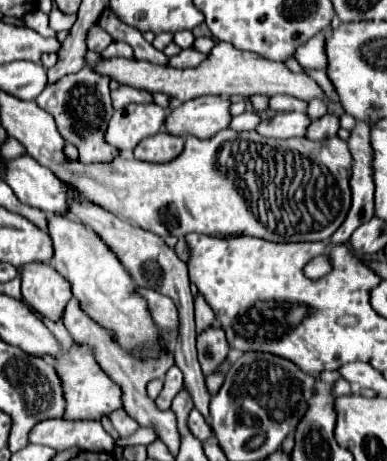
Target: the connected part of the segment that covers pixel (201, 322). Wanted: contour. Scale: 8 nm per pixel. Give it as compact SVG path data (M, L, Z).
M201 293L195 295L195 321L197 321L197 331L209 327L215 321L213 309L209 309L207 301L201 297Z

